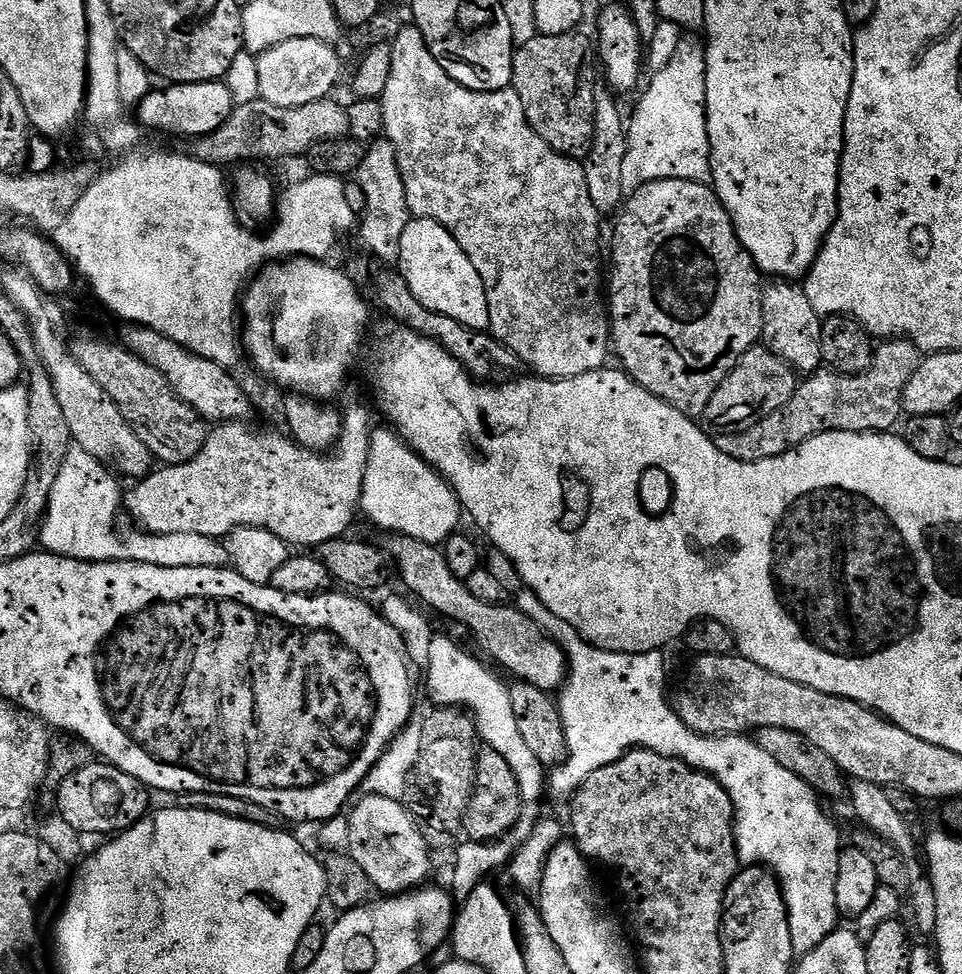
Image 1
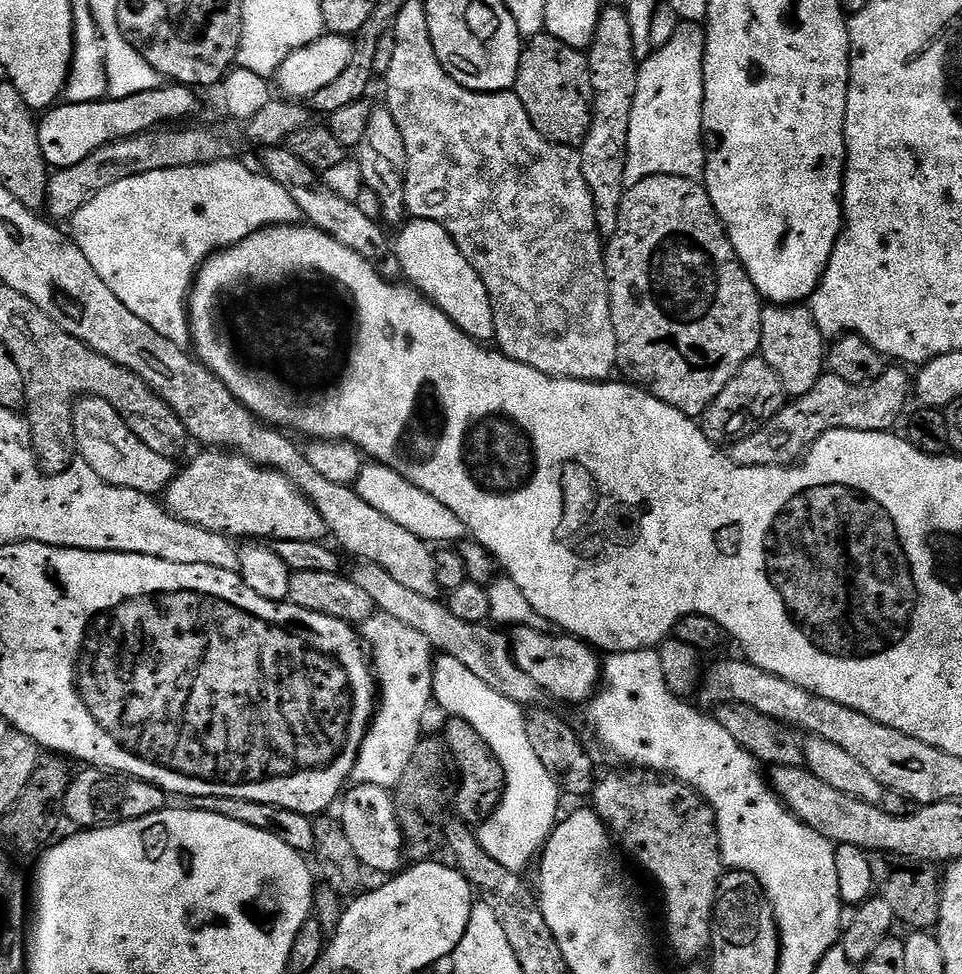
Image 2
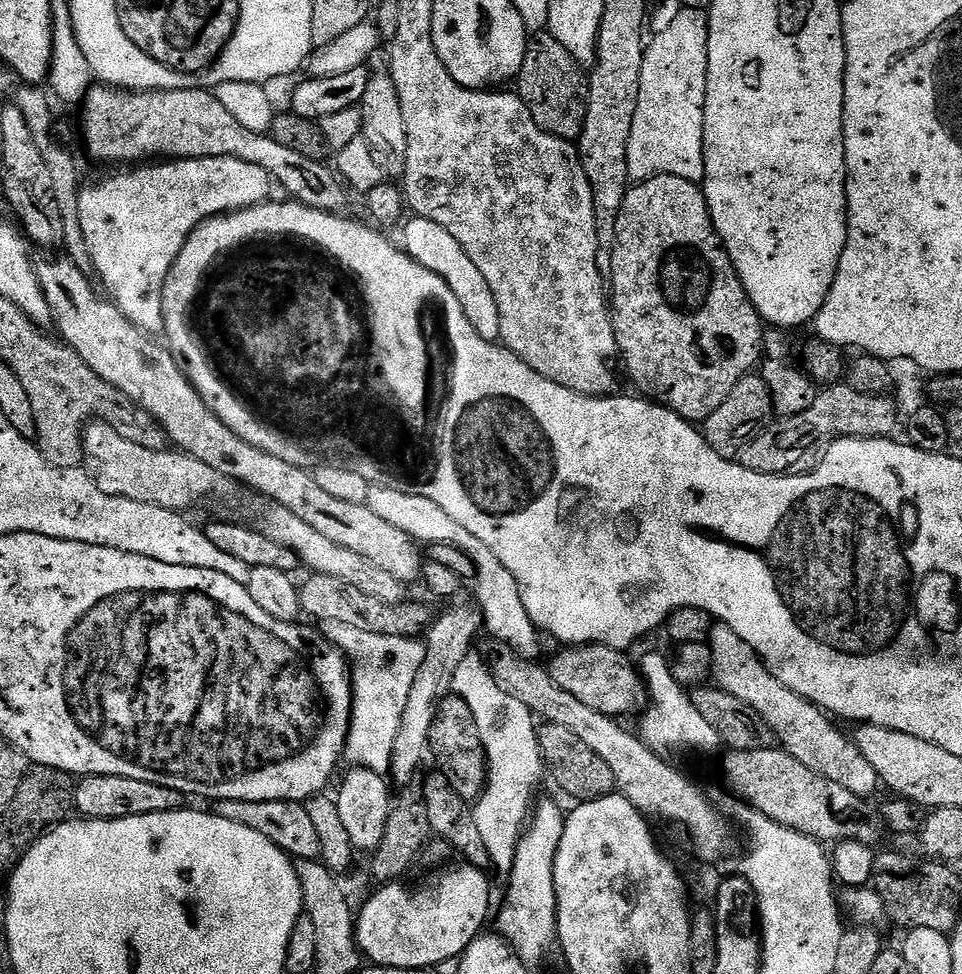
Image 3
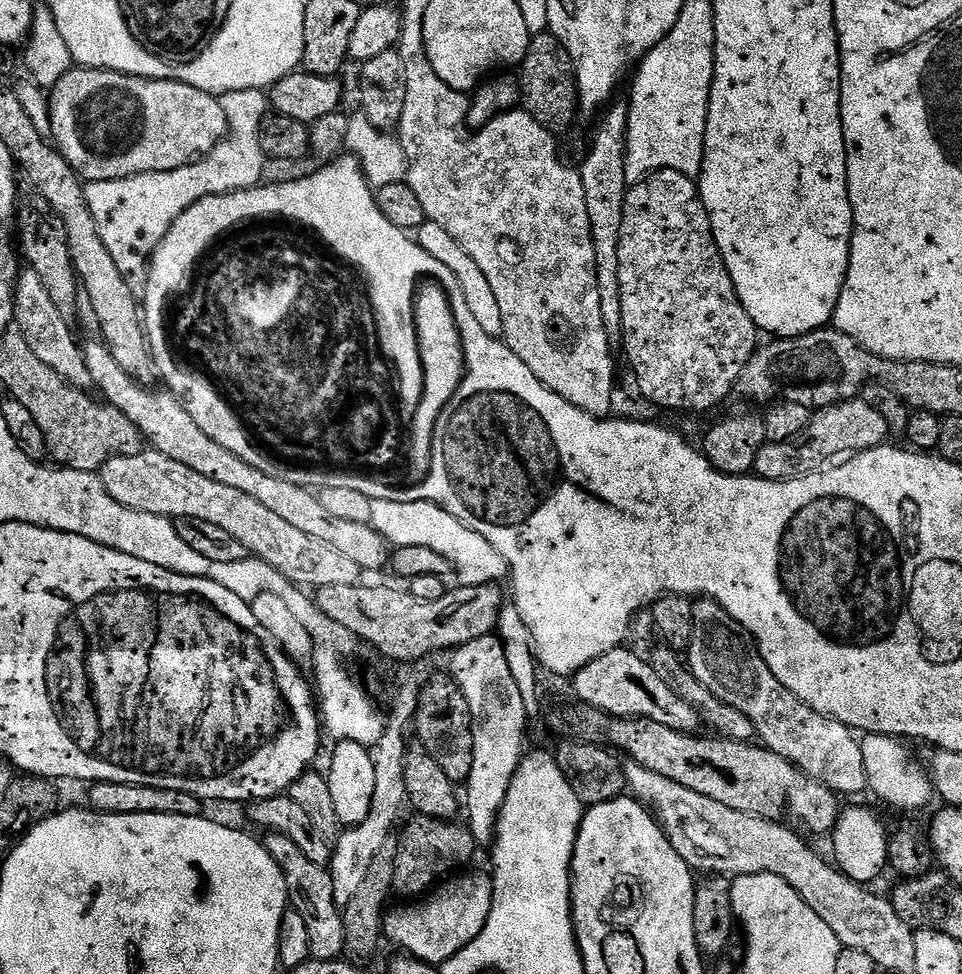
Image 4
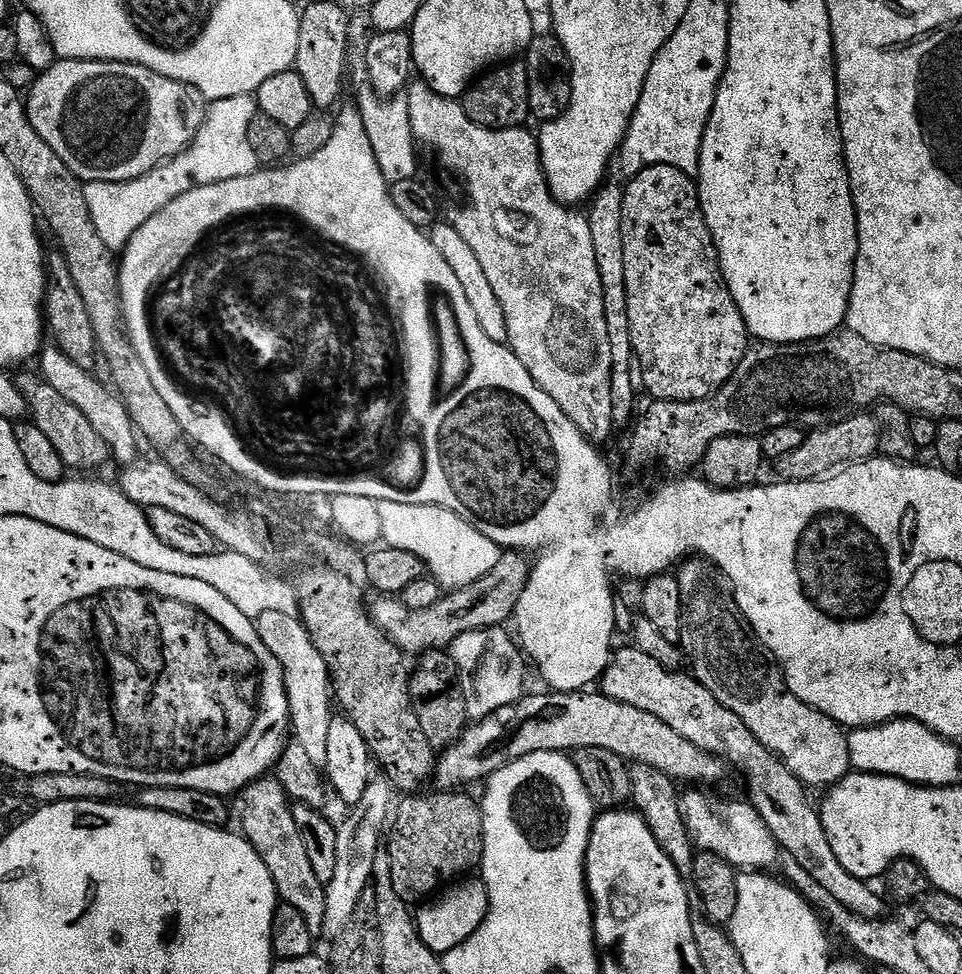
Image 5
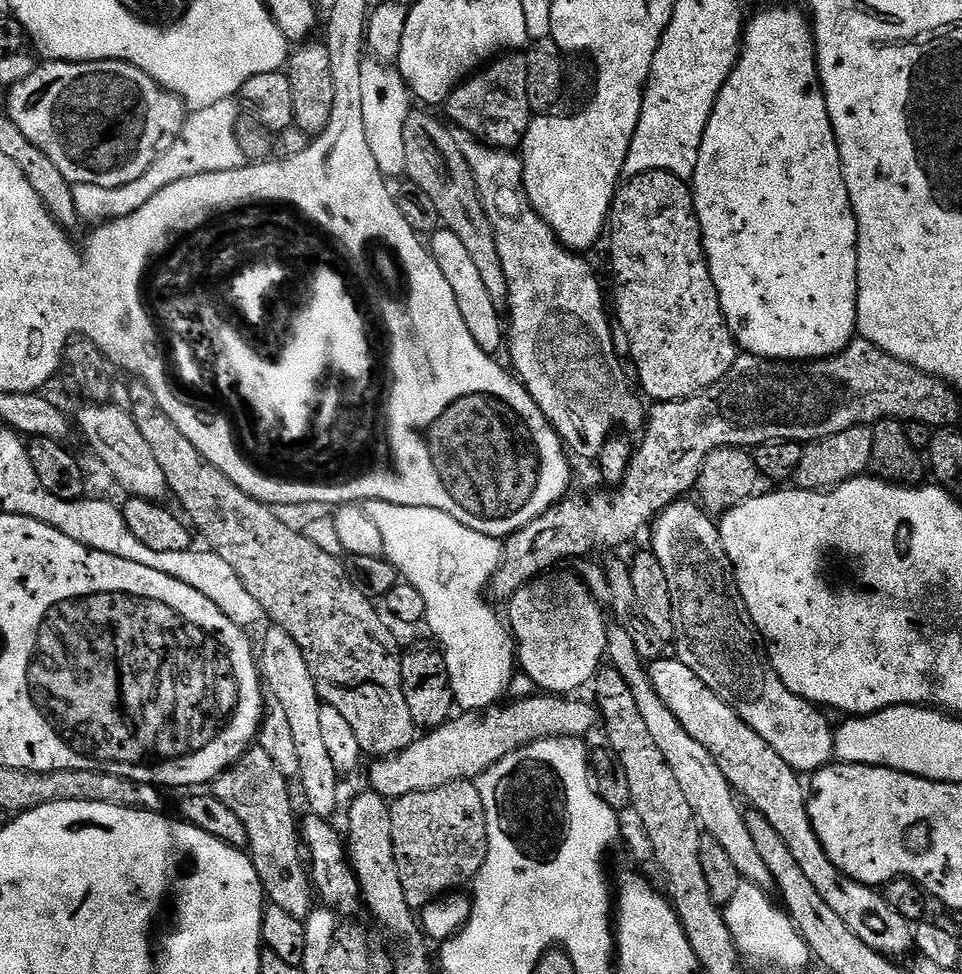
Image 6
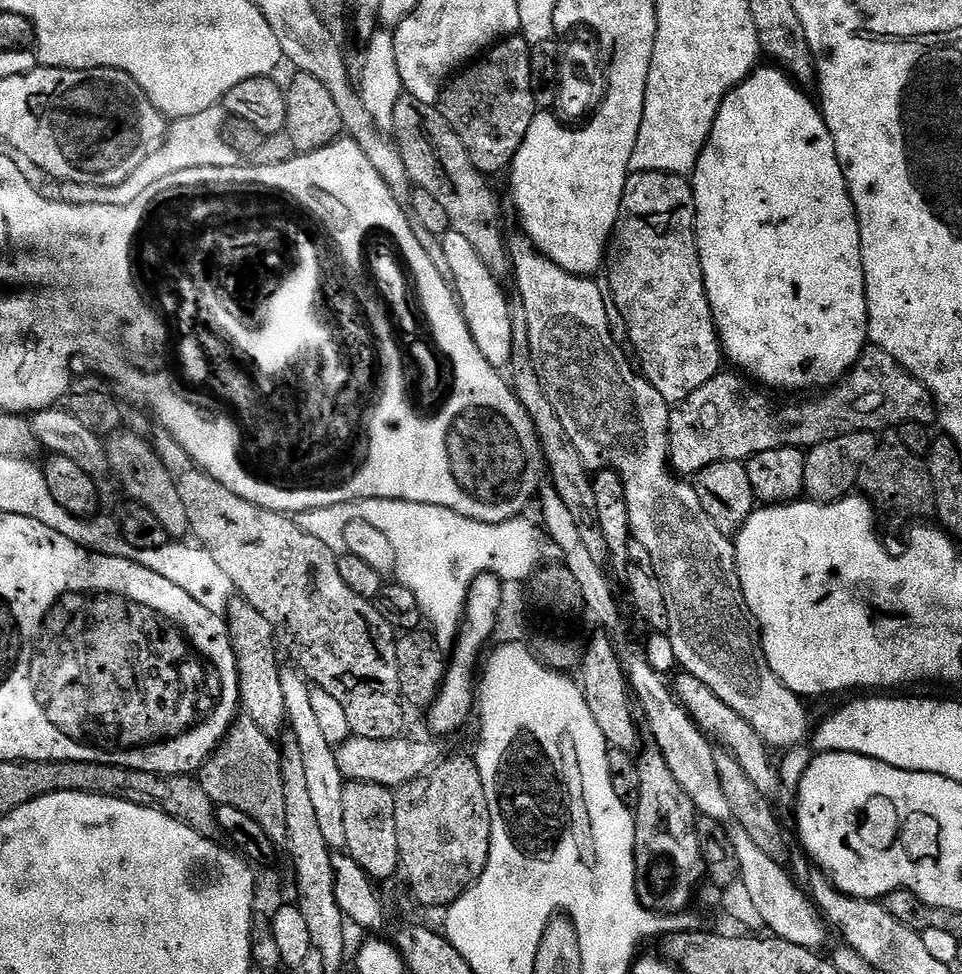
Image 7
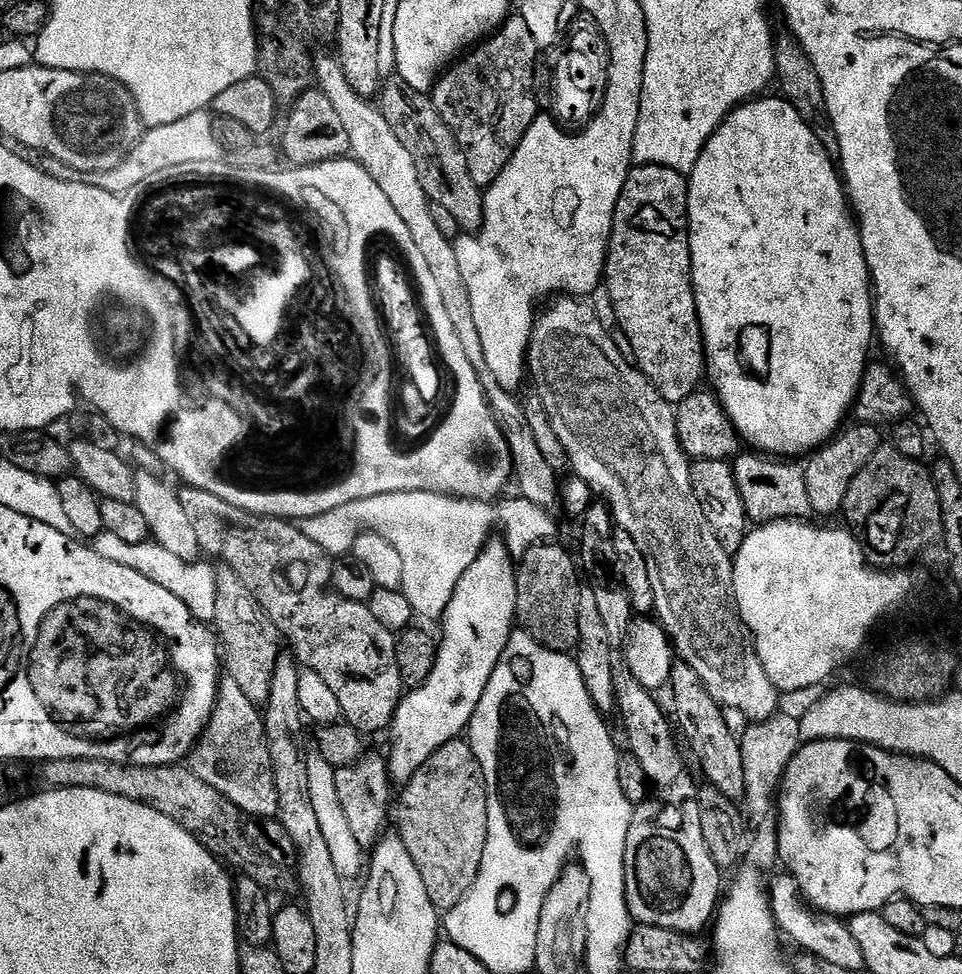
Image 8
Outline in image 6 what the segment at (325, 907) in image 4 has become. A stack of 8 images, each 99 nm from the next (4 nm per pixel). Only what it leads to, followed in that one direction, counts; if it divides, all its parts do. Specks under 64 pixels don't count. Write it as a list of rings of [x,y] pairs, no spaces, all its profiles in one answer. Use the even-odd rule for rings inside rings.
[[[253,746],[237,764],[229,766],[217,780],[212,781],[210,792],[218,798],[218,802],[230,806],[230,810],[238,814],[242,826],[246,826],[247,849],[250,851],[252,864],[258,870],[258,878],[264,887],[267,903],[282,906],[282,910],[294,914],[294,918],[305,921],[314,907],[314,889],[306,856],[302,851],[302,832],[298,827],[298,816],[296,820],[296,812],[292,809],[292,796],[288,793],[288,788],[290,788],[289,780],[282,774],[282,770],[278,770],[278,766],[274,766],[274,761],[266,754],[266,750]]]

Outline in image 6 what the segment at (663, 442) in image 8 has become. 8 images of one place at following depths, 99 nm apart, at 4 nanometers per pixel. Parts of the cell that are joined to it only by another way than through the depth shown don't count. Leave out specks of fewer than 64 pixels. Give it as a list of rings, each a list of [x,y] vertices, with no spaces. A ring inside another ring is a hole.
[[[467,134],[461,135],[458,143],[476,179],[480,201],[494,226],[498,258],[502,258],[502,270],[506,270],[506,282],[510,286],[511,307],[507,315],[512,316],[512,325],[506,328],[506,348],[512,351],[511,367],[565,445],[580,456],[599,457],[619,424],[637,430],[646,424],[645,401],[638,395],[630,376],[628,381],[624,373],[625,361],[614,350],[613,321],[609,309],[608,312],[604,309],[600,280],[595,270],[584,261],[585,257],[565,246],[552,227],[534,210],[524,185],[524,162],[515,151],[490,148]],[[688,498],[674,501],[650,525],[650,550],[658,562],[662,562],[673,602],[675,659],[690,666],[690,670],[694,670],[694,674],[698,674],[698,678],[702,678],[702,682],[706,682],[706,686],[710,686],[710,690],[722,698],[722,702],[726,702],[740,715],[746,726],[762,734],[762,738],[766,738],[766,742],[770,742],[778,754],[782,754],[782,762],[801,774],[814,774],[833,763],[836,750],[833,725],[828,725],[824,717],[827,715],[817,705],[794,695],[776,673],[766,641],[758,634],[756,623],[750,618],[750,610],[738,590],[736,571],[726,554],[726,546],[722,546],[717,521],[699,503],[691,504],[690,501]]]

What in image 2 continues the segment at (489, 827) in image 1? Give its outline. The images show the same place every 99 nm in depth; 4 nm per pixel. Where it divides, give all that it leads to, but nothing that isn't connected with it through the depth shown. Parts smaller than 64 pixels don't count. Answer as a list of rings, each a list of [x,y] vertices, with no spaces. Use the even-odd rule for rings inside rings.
[[[455,718],[447,721],[443,739],[446,741],[447,751],[456,759],[456,772],[460,775],[460,785],[454,788],[454,812],[459,819],[469,826],[479,826],[487,822],[496,812],[500,799],[504,797],[504,771],[494,758],[490,746],[482,742],[478,730],[470,726],[470,722]]]

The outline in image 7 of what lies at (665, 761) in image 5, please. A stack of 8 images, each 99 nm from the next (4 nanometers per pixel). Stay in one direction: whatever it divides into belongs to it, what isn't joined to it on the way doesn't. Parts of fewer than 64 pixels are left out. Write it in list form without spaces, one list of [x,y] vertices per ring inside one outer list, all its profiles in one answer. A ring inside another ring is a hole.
[[[354,735],[349,736],[346,742],[339,744],[336,748],[336,757],[338,770],[345,781],[353,784],[370,782],[393,790],[420,776],[427,776],[428,772],[442,760],[439,746],[427,744],[424,740],[395,740],[395,738],[379,740]]]

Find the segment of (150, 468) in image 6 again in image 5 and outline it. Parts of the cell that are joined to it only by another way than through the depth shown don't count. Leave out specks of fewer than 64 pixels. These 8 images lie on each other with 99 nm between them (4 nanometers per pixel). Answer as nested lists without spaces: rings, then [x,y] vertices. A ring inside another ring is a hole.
[[[45,347],[38,357],[38,365],[40,364],[38,372],[43,381],[58,390],[58,393],[62,394],[67,402],[76,406],[86,416],[87,421],[94,426],[102,441],[108,444],[113,461],[117,460],[120,466],[137,463],[139,456],[136,455],[140,452],[139,446],[136,445],[138,433],[119,396],[105,381],[104,385],[102,381],[95,380],[89,369],[70,362],[70,358],[66,358],[66,354],[61,348],[48,347]]]

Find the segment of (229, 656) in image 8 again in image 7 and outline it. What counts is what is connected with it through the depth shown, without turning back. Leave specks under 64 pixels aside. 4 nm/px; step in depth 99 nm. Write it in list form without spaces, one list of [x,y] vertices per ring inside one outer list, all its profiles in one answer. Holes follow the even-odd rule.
[[[242,598],[233,599],[228,607],[228,633],[234,646],[240,675],[240,707],[243,715],[248,716],[262,729],[262,734],[276,738],[285,731],[288,724],[286,697],[282,695],[280,674],[282,664],[276,661],[278,641],[275,630]]]

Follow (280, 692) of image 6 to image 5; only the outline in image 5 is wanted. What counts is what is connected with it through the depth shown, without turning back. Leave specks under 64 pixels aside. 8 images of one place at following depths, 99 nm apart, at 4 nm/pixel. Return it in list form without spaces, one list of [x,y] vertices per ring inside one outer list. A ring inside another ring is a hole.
[[[270,610],[266,614],[255,617],[254,623],[263,651],[269,652],[267,655],[271,657],[274,664],[276,659],[276,664],[284,675],[282,691],[288,699],[291,735],[295,743],[301,744],[306,749],[310,762],[314,762],[314,766],[318,769],[323,769],[326,762],[328,731],[330,731],[330,722],[334,719],[334,702],[330,697],[328,667],[322,656],[318,654],[303,620],[290,614],[282,614],[278,610]]]

